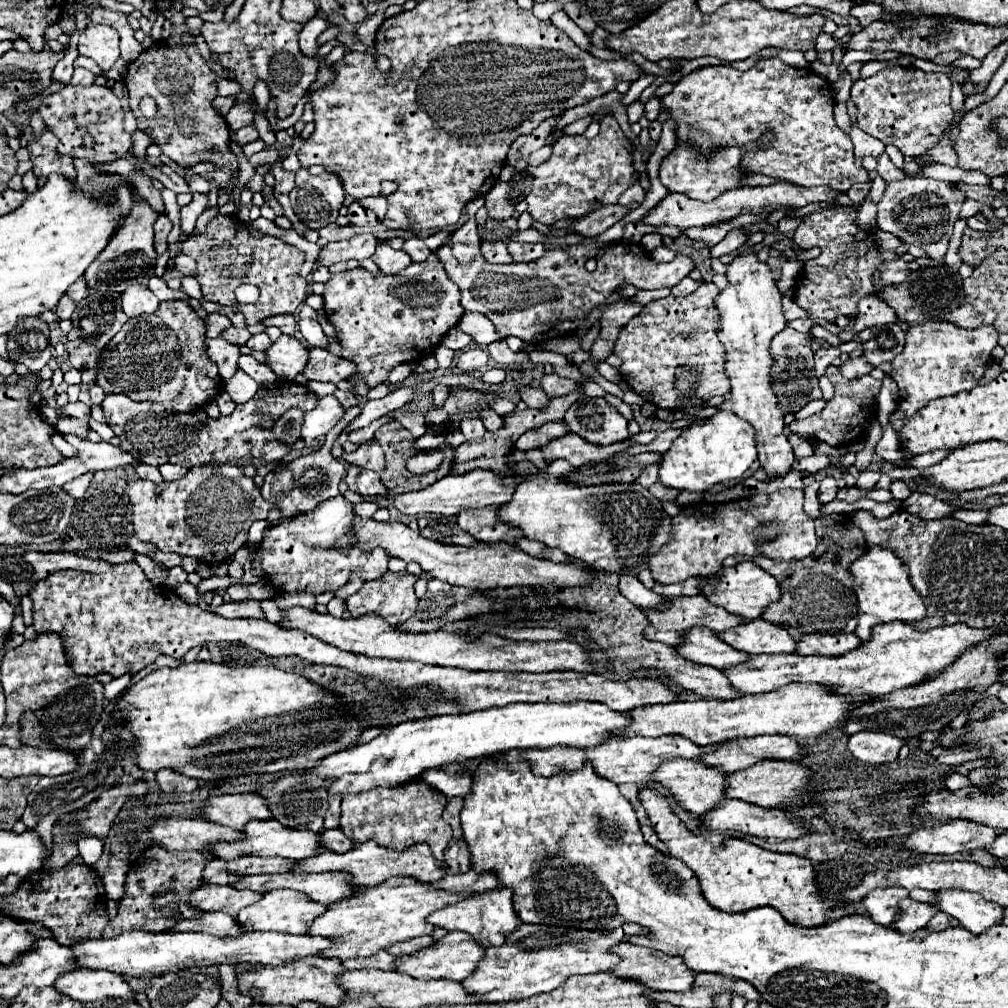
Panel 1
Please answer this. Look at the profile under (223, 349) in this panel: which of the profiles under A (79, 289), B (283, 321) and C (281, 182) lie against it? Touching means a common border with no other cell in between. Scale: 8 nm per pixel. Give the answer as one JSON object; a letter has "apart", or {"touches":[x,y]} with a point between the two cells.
{"A":"apart","B":"apart","C":"apart"}

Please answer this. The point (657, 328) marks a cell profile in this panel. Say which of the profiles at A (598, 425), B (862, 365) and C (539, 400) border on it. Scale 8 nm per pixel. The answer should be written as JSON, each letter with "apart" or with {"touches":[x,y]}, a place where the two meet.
{"A":"apart","B":"apart","C":"apart"}

